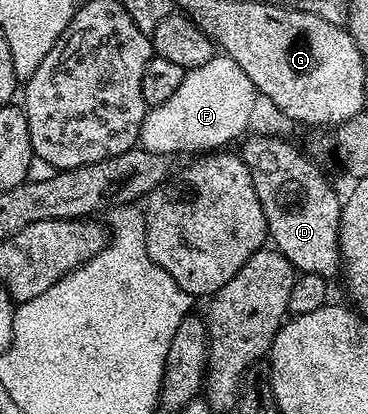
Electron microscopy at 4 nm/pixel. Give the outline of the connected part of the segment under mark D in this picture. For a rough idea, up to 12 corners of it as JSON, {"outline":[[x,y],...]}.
{"outline":[[250,136],[273,247],[299,273],[339,275],[342,200],[286,140]]}

